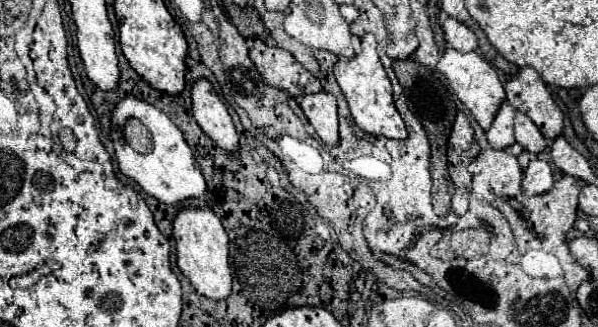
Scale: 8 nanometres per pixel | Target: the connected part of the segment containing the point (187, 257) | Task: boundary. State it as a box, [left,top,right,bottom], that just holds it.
[174,209,232,299]

